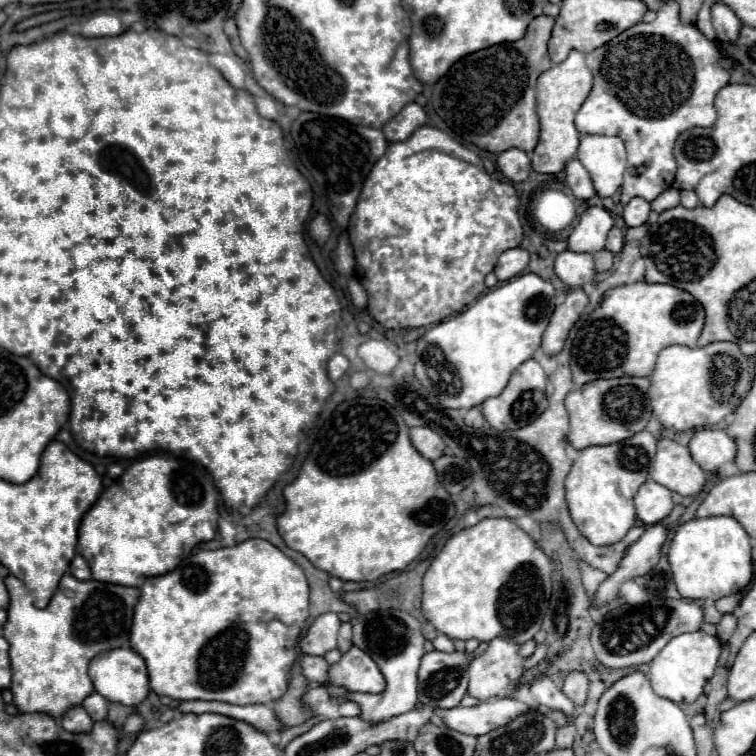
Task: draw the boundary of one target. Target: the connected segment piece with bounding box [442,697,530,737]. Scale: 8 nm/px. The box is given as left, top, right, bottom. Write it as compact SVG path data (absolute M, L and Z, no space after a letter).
M494 697L476 707L452 707L446 711L442 721L448 729L478 737L490 733L492 729L498 729L500 725L506 725L512 721L512 717L516 717L516 713L524 713L524 709L530 707L518 699Z

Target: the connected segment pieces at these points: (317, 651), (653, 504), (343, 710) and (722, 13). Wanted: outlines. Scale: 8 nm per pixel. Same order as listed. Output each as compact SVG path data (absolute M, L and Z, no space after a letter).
M324 613L306 631L300 647L306 655L326 655L330 649L336 649L336 637L340 629L340 619L336 613Z
M646 481L640 487L638 495L634 497L634 505L636 505L636 515L642 523L646 523L646 525L660 523L664 517L670 515L672 507L674 507L672 491L660 483Z
M346 701L346 703L338 705L338 715L340 717L356 717L356 715L360 715L360 705L356 701Z
M718 1L710 7L710 13L712 13L712 25L718 33L718 41L726 41L726 43L734 41L740 33L740 27L742 27L742 23L734 15L734 11L728 5Z

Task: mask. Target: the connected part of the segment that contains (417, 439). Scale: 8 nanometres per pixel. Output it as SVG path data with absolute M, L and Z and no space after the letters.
M412 427L410 429L410 439L414 443L414 447L424 455L428 457L430 461L438 459L444 455L444 439L430 427Z

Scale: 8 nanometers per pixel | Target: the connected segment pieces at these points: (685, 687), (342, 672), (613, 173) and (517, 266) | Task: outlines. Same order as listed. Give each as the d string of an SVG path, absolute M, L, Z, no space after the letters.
M704 631L682 633L674 637L650 663L648 679L656 695L674 703L694 703L702 695L704 683L712 677L720 657L720 641Z
M352 645L338 663L330 665L328 685L344 687L350 693L382 693L384 675L362 649Z
M582 135L578 161L590 173L594 189L600 197L612 197L620 189L626 169L626 149L620 137Z
M522 247L508 249L500 255L494 273L496 273L498 281L508 281L508 279L516 277L518 273L522 273L526 269L528 261L530 261L530 255L526 249L522 249Z

